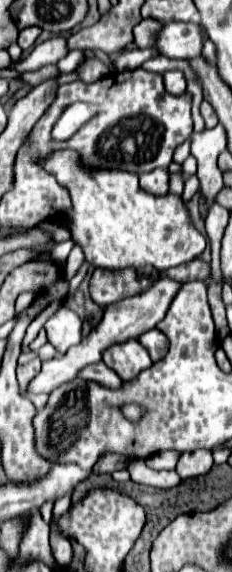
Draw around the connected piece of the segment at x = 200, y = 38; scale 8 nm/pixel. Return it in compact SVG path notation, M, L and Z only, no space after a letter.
M166 23L156 33L156 51L168 59L194 59L202 55L206 29L200 23Z

